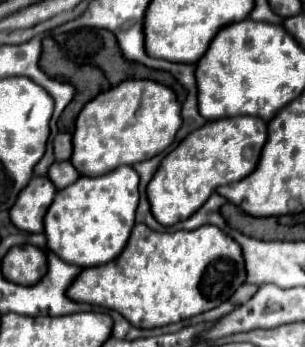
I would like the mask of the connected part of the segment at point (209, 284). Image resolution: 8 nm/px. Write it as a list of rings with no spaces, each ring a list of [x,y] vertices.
[[[139,223],[131,231],[123,255],[111,263],[83,269],[67,295],[79,303],[113,309],[133,327],[153,329],[219,307],[245,283],[245,277],[241,245],[219,227],[203,225],[195,231],[157,233]]]

